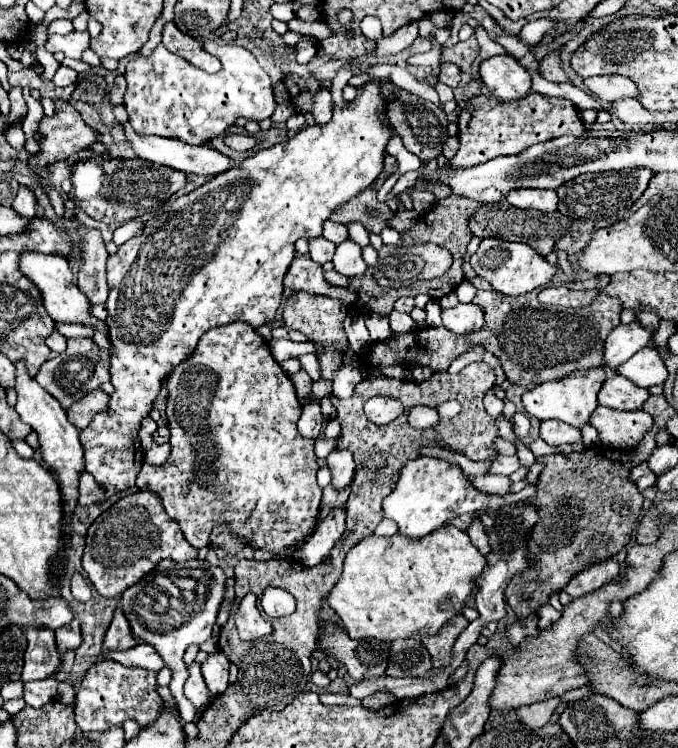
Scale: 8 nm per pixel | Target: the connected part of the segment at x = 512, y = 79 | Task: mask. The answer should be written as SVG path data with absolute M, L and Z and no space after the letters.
M491 56L479 66L481 80L497 100L515 102L531 92L529 70L513 56Z

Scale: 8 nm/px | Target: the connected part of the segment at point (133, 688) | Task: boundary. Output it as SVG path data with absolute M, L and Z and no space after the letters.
M115 660L93 664L79 686L75 698L75 722L83 732L107 730L121 726L125 720L135 720L141 728L147 728L163 712L163 700L157 692L155 672L143 668L125 668Z

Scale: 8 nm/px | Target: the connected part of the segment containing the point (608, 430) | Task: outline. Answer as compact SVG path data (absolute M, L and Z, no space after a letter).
M597 406L589 424L599 430L601 442L605 446L629 452L629 448L635 448L635 444L643 440L643 436L651 430L655 422L653 416L645 410L619 412L605 406Z

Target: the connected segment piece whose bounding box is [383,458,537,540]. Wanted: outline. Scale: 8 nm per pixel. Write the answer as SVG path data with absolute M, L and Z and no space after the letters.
M415 458L407 462L401 468L401 478L395 486L395 490L383 500L383 516L393 520L399 528L399 534L411 540L419 540L433 530L445 526L449 520L453 520L459 514L473 514L483 508L489 508L495 512L505 502L519 502L533 496L537 491L536 485L526 486L517 493L509 493L507 496L487 496L477 492L471 482L463 476L463 472L439 458Z

